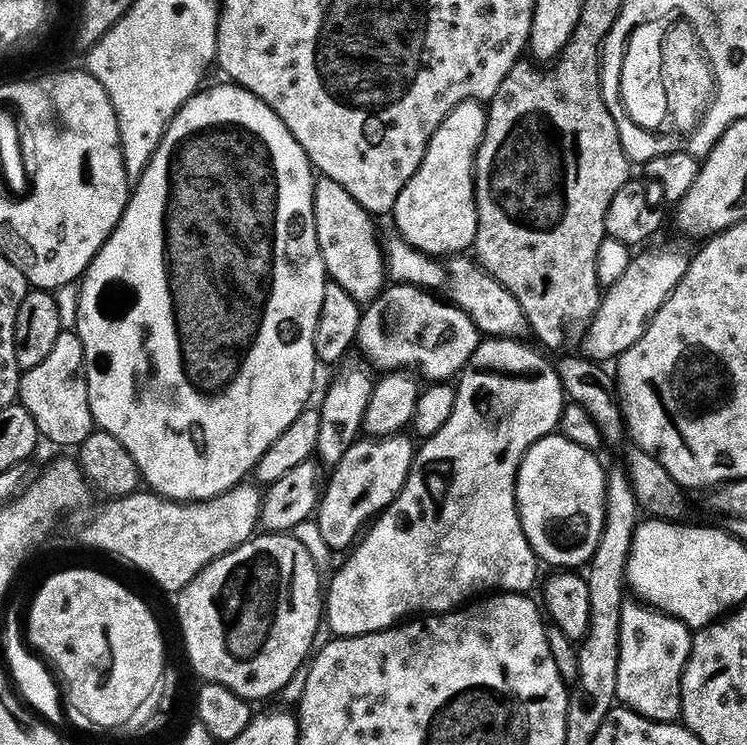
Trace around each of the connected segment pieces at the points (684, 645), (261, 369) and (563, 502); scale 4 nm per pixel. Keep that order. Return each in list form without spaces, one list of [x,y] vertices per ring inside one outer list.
[[[643,602],[622,606],[620,657],[618,658],[617,701],[658,724],[674,724],[681,719],[682,678],[692,649],[693,629],[681,620],[649,608]]]
[[[223,83],[217,88],[205,87],[197,92],[170,122],[151,162],[135,181],[119,226],[84,273],[79,285],[80,301],[76,304],[74,330],[82,338],[86,354],[84,365],[93,421],[122,442],[134,458],[143,483],[152,492],[179,502],[214,499],[245,483],[250,474],[255,473],[256,463],[266,450],[270,450],[270,446],[274,446],[274,442],[278,442],[278,438],[282,438],[286,429],[309,407],[308,399],[312,396],[318,369],[314,334],[318,330],[324,291],[330,283],[314,222],[317,177],[312,161],[294,134],[290,134],[286,122],[282,122],[266,102],[237,84]]]
[[[553,434],[528,449],[516,479],[516,504],[519,508],[572,508],[572,514],[584,512],[594,516],[594,532],[588,538],[591,560],[598,550],[598,542],[602,542],[604,499],[608,493],[608,472],[600,465],[598,457],[595,451],[575,445],[561,434]]]

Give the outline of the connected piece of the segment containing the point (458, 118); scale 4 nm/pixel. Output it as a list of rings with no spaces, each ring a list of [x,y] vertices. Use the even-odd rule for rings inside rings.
[[[467,100],[464,104],[459,104],[453,112],[440,123],[439,130],[432,136],[432,141],[428,143],[428,148],[424,152],[424,160],[420,164],[420,168],[414,174],[414,178],[410,178],[410,182],[404,185],[402,194],[398,194],[398,202],[396,203],[396,211],[394,219],[396,219],[395,230],[398,236],[408,243],[412,248],[424,252],[431,257],[454,257],[467,253],[469,249],[475,245],[476,235],[478,234],[478,206],[476,205],[476,155],[482,146],[482,138],[486,134],[486,126],[488,125],[488,113],[483,103],[475,100]]]

